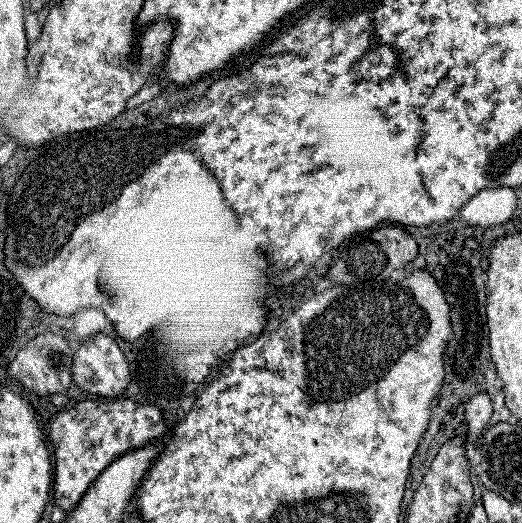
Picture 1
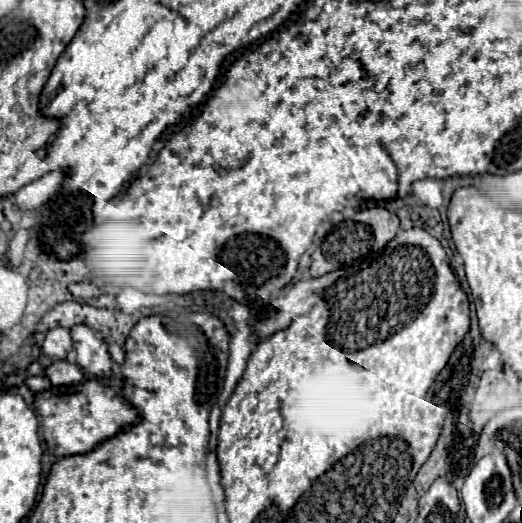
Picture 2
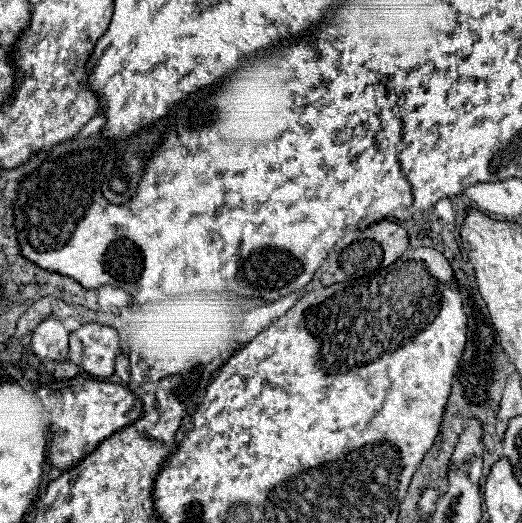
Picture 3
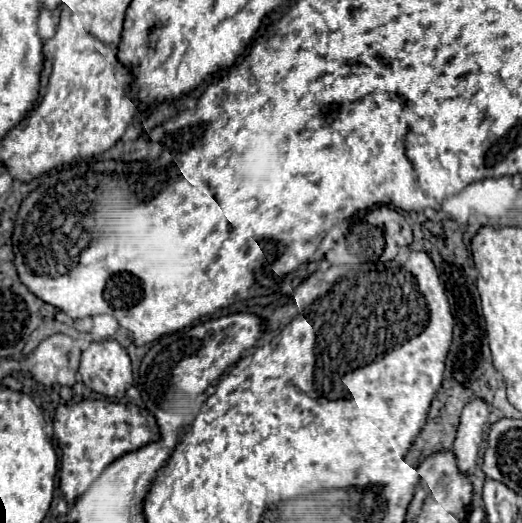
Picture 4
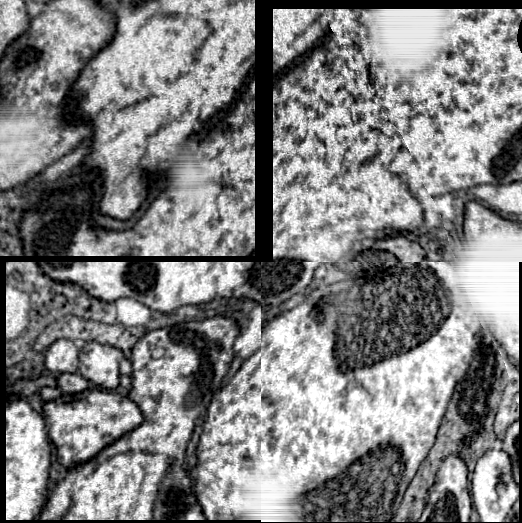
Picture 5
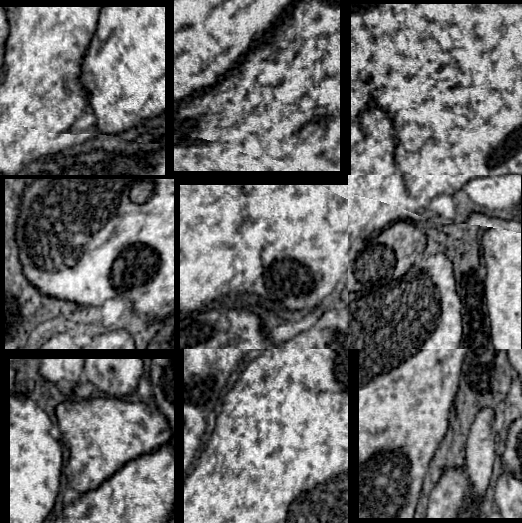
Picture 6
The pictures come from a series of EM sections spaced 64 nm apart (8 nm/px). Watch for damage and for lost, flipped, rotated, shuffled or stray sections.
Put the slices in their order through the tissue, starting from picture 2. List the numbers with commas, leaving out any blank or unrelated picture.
2, 5, 3, 6, 4, 1

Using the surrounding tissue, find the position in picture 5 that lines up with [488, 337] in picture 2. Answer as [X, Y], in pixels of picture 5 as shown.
[496, 330]

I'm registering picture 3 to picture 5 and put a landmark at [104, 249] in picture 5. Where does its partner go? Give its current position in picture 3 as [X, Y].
[102, 230]

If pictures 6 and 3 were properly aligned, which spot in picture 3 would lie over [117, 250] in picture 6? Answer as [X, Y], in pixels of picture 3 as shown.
[103, 244]

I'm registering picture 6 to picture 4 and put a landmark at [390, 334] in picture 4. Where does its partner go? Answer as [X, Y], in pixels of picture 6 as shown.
[399, 348]

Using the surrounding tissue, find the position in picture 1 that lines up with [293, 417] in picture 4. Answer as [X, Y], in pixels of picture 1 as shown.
[295, 413]

